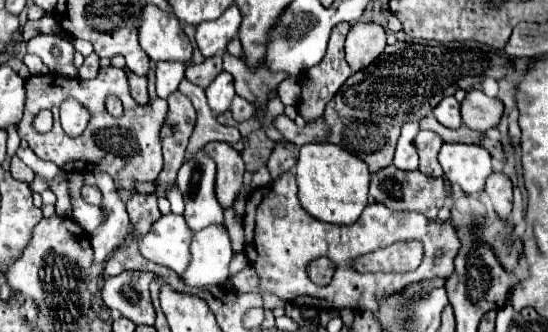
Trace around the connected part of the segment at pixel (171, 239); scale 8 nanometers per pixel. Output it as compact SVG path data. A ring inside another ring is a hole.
M163 215L149 235L141 239L141 253L145 259L173 269L175 273L185 273L189 267L189 245L193 239L193 229L187 225L183 215Z

